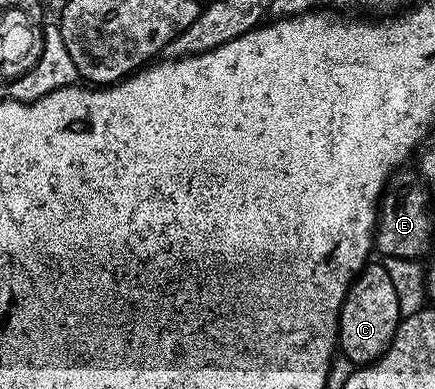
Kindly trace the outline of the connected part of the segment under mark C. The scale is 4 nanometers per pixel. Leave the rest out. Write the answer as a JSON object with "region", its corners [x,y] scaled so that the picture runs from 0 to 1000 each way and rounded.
{"region":[[[846,674],[818,707],[779,797],[777,900],[818,938],[864,933],[894,897],[917,843],[920,817],[913,753],[894,702],[885,702],[878,674]]]}

